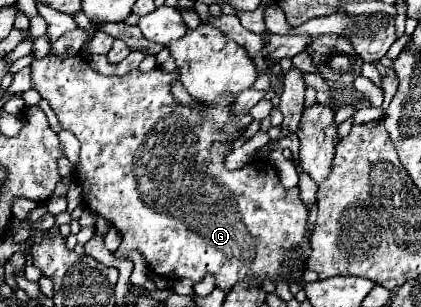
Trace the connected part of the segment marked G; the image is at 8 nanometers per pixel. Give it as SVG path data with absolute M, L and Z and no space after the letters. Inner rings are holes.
M45 55L43 59L33 57L31 61L31 81L33 81L33 89L39 91L39 95L43 99L49 101L51 109L55 111L59 123L63 129L71 131L79 143L81 143L81 159L79 159L79 167L77 167L77 179L83 185L83 201L85 205L93 211L103 215L119 233L121 233L121 245L115 251L115 257L123 259L123 255L131 249L139 249L147 261L147 265L151 267L153 273L167 277L167 279L191 279L193 283L203 281L203 277L207 273L211 273L215 277L215 287L223 289L223 291L231 291L237 283L253 283L259 281L263 283L265 279L273 279L277 281L301 281L301 275L305 271L305 263L309 259L309 251L311 251L311 243L307 239L307 207L301 201L299 195L299 187L293 189L285 189L275 173L275 167L267 161L267 159L257 159L247 163L241 169L227 169L225 167L225 157L231 153L231 143L237 141L237 137L247 129L247 125L253 121L253 117L249 113L233 113L233 103L235 99L221 99L221 103L199 103L201 109L193 109L187 105L181 105L173 95L171 95L171 85L173 81L179 79L179 71L175 73L167 73L159 67L143 73L143 71L131 71L123 77L105 77L101 73L97 73L89 61L81 59L79 55L69 55L69 57L57 57L57 55Z

